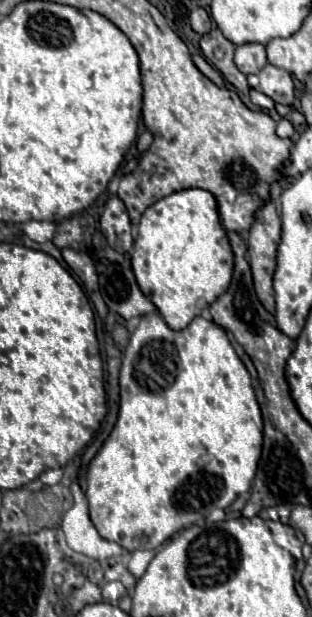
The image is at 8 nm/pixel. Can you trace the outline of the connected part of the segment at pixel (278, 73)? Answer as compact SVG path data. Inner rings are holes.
M267 63L257 75L249 75L249 85L281 105L291 105L295 99L295 85L291 73L271 63Z

